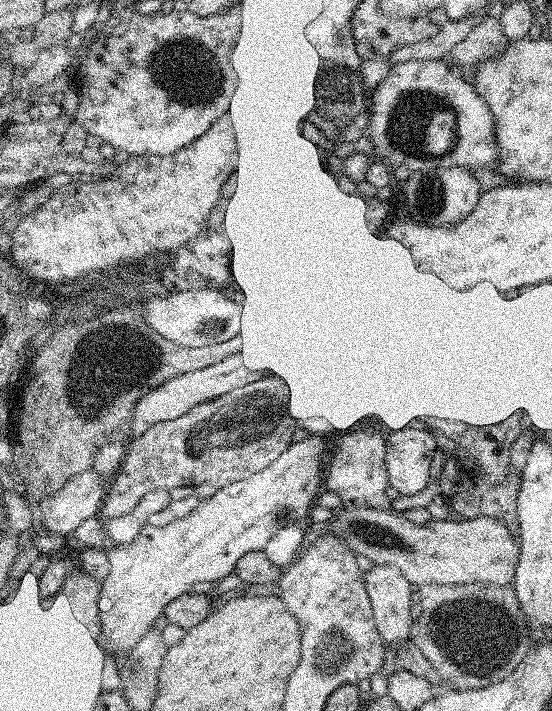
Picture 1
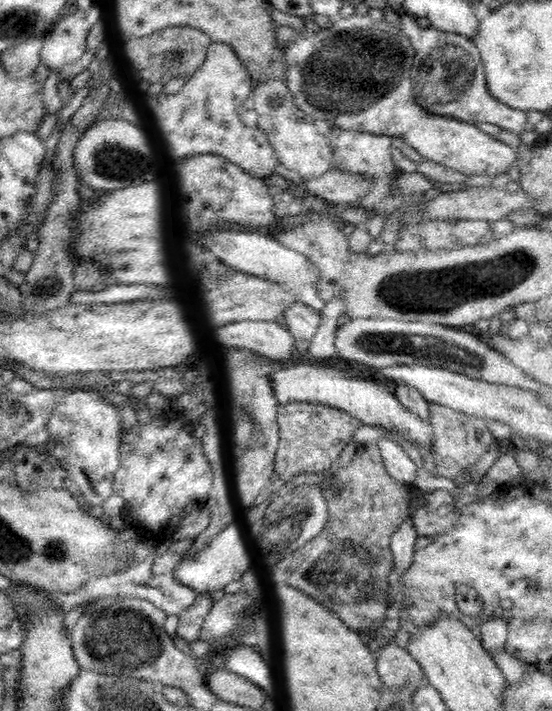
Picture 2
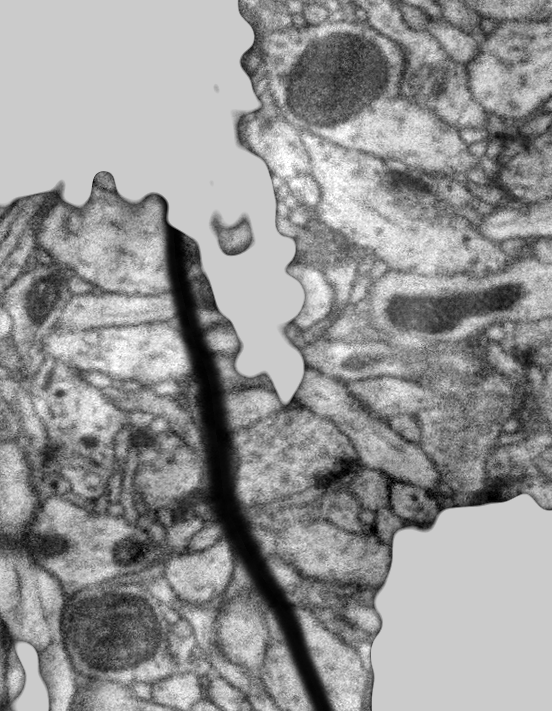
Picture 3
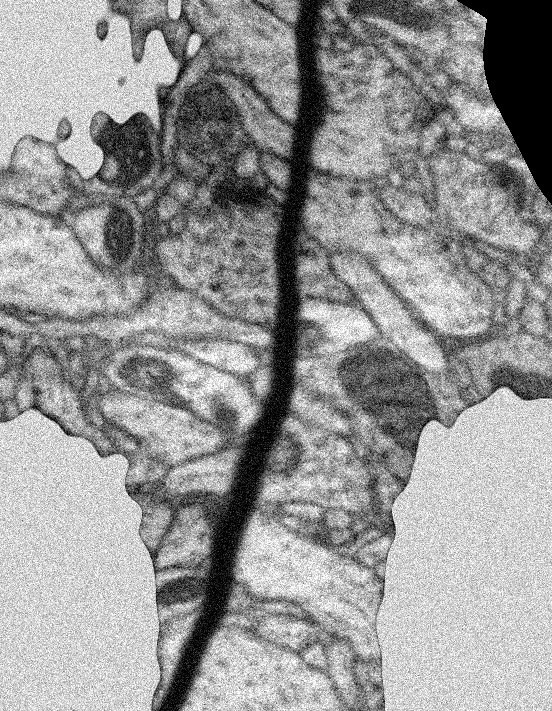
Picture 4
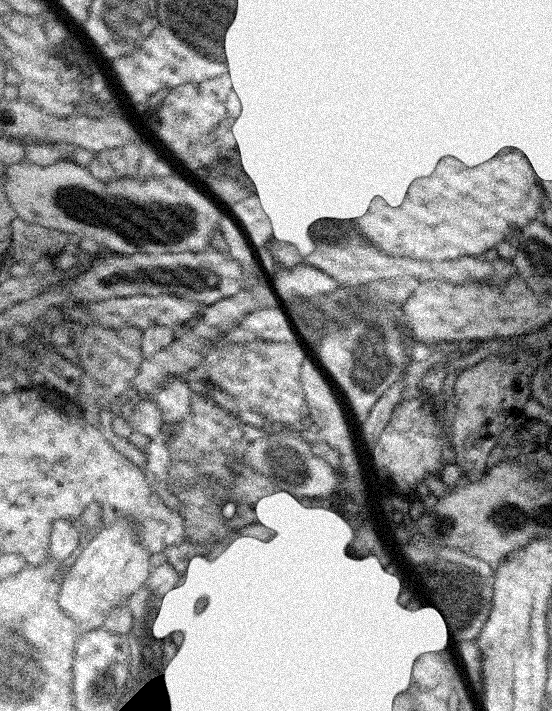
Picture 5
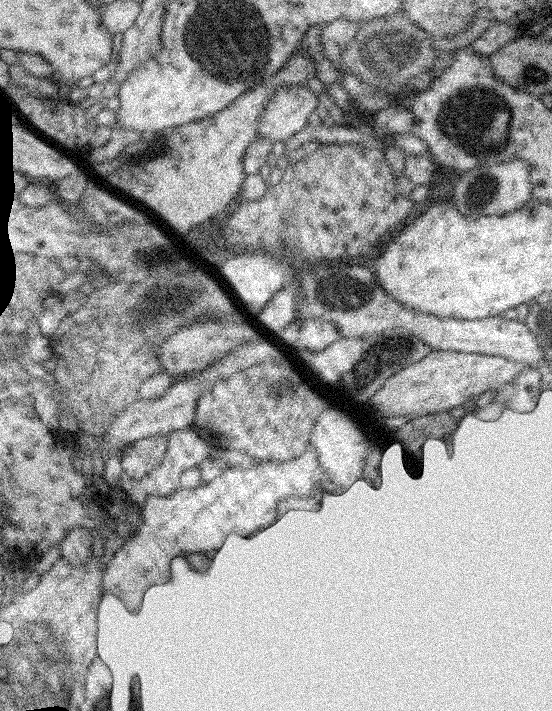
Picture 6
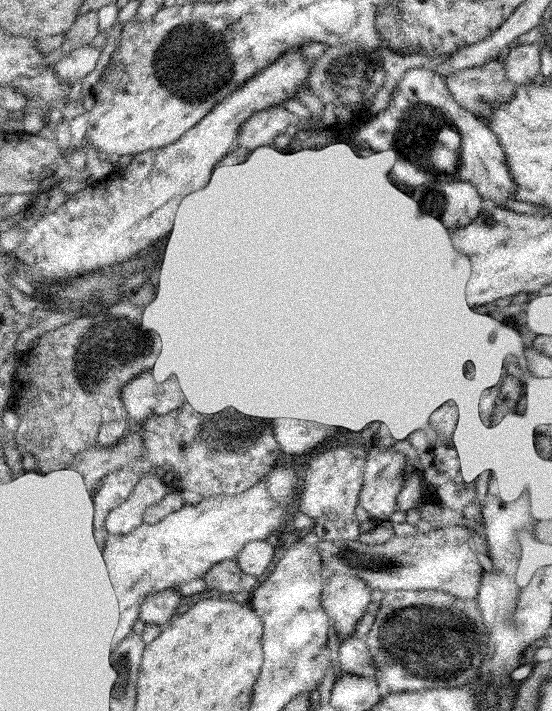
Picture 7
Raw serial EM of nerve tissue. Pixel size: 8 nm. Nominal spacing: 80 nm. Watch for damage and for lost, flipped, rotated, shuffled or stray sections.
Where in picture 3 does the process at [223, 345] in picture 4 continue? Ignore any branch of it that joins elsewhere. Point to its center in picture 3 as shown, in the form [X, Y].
[220, 339]

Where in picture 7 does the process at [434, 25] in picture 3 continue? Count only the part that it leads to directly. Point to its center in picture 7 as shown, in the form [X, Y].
[79, 63]

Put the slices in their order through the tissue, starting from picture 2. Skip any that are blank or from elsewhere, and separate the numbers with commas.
2, 5, 3, 6, 7, 1, 4

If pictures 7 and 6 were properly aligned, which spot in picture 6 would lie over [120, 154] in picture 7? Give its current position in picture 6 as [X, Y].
[151, 128]

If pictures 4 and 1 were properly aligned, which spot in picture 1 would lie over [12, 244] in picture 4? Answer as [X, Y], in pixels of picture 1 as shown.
[539, 220]

